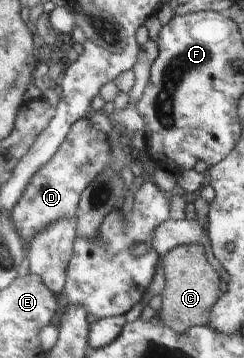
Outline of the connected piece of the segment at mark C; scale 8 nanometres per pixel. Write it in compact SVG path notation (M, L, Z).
M199 243L181 244L172 248L162 260L158 290L162 296L162 305L157 317L177 333L187 332L197 325L208 326L216 302L227 291L225 278L221 278L217 266L209 262L209 250Z

